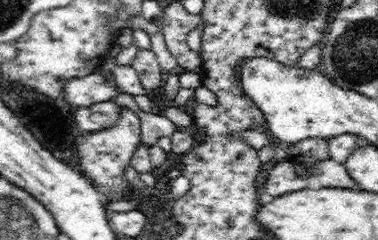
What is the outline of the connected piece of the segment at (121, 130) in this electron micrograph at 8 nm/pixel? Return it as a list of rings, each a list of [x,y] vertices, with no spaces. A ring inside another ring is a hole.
[[[127,108],[121,109],[122,113],[113,127],[105,127],[95,133],[83,133],[75,139],[77,162],[81,166],[82,174],[90,181],[95,182],[95,188],[101,192],[107,201],[122,200],[122,195],[129,195],[131,188],[123,176],[124,169],[130,165],[134,149],[141,143],[141,120]]]

